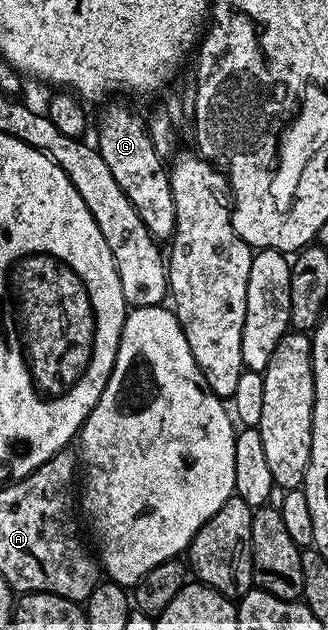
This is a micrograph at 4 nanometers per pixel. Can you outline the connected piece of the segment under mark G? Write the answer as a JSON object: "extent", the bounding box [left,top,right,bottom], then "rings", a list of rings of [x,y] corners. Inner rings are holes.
{"extent":[98,102,176,241],"rings":[[[109,102],[100,115],[100,143],[98,150],[102,161],[110,165],[110,173],[114,173],[114,181],[122,185],[122,193],[130,197],[130,205],[138,209],[138,217],[150,229],[152,236],[158,241],[168,241],[176,233],[176,206],[174,193],[168,180],[170,174],[165,160],[155,152],[145,123],[145,116],[136,112],[128,103]]]}

